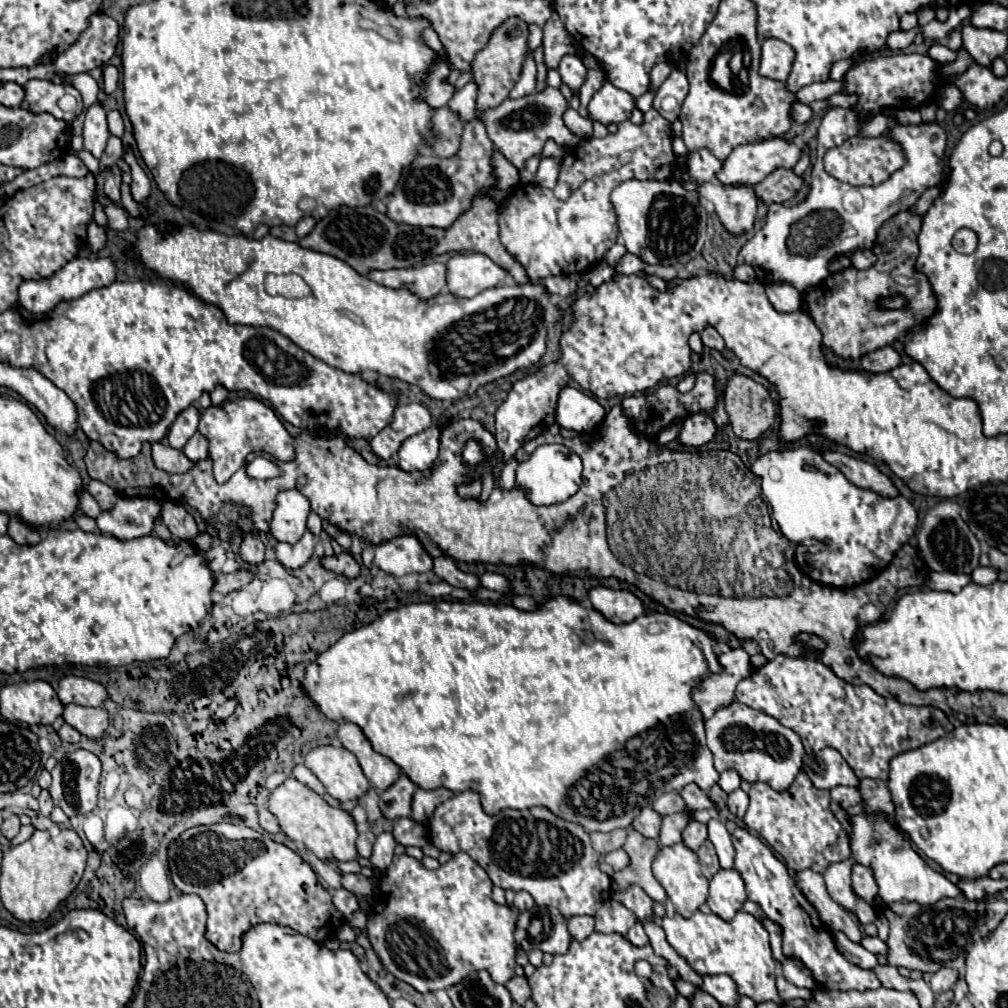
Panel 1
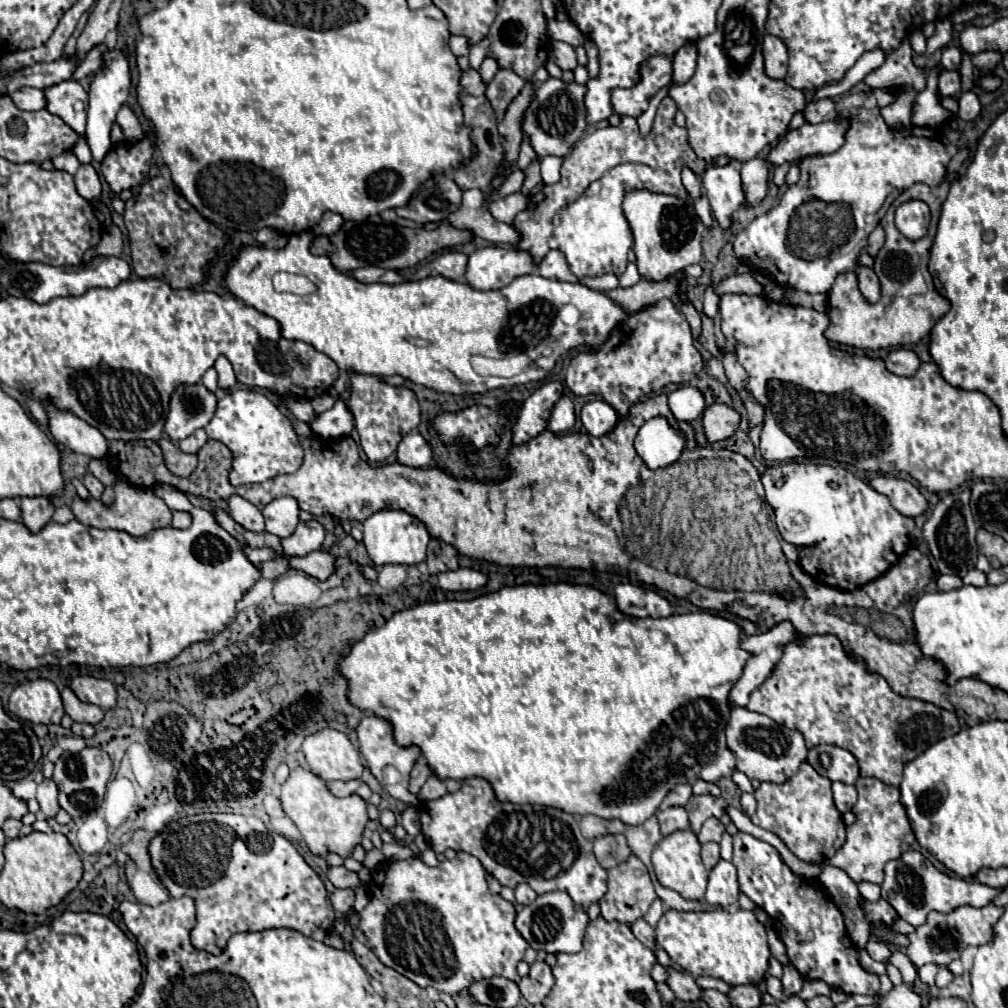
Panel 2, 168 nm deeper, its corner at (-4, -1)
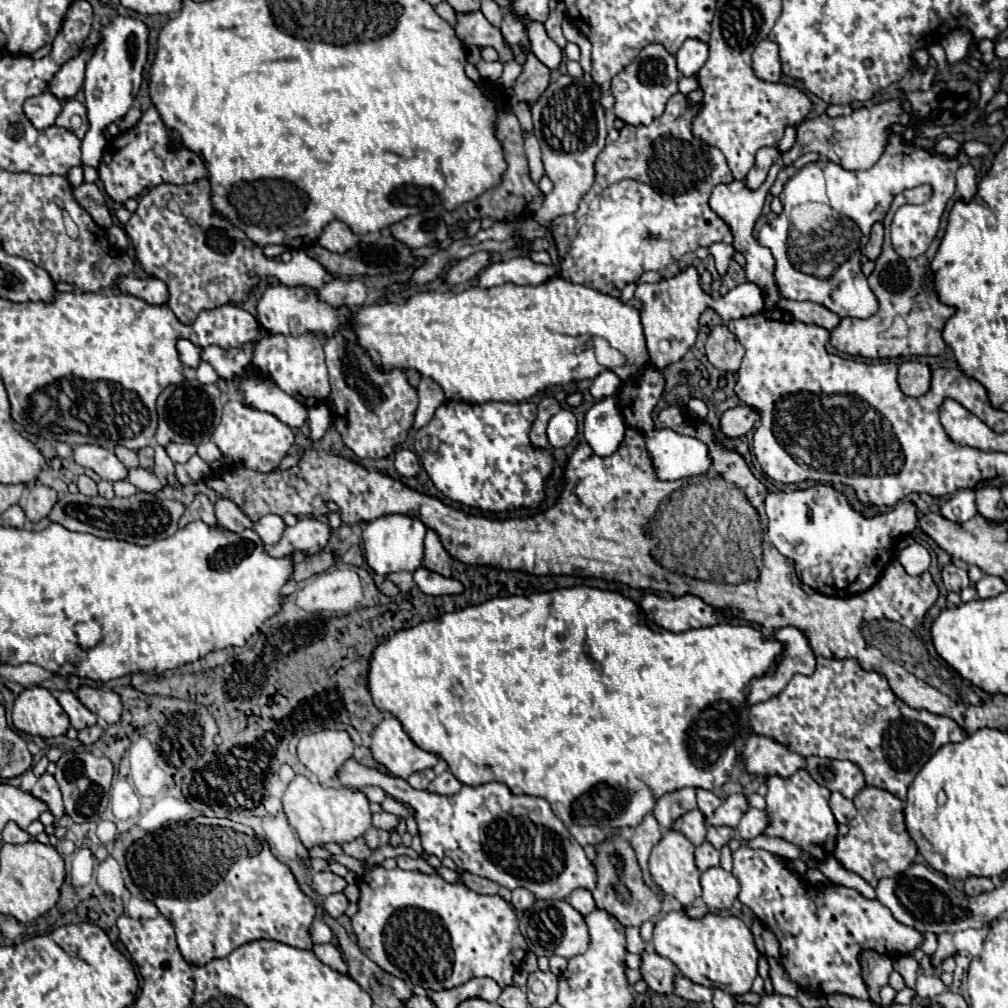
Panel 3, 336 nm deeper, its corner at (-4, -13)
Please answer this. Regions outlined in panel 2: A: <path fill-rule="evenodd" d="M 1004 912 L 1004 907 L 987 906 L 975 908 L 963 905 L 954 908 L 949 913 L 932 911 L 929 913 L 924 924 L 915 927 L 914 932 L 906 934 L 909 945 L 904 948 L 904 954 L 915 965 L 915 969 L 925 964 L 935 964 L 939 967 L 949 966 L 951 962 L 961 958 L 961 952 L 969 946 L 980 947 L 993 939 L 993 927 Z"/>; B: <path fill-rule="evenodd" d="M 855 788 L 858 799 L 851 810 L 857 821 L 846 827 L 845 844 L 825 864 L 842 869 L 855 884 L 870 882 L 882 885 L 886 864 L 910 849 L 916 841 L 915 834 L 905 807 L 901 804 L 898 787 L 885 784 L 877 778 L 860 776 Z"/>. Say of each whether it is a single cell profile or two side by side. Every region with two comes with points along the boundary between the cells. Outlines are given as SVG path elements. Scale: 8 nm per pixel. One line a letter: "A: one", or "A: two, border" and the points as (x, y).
A: one
B: one

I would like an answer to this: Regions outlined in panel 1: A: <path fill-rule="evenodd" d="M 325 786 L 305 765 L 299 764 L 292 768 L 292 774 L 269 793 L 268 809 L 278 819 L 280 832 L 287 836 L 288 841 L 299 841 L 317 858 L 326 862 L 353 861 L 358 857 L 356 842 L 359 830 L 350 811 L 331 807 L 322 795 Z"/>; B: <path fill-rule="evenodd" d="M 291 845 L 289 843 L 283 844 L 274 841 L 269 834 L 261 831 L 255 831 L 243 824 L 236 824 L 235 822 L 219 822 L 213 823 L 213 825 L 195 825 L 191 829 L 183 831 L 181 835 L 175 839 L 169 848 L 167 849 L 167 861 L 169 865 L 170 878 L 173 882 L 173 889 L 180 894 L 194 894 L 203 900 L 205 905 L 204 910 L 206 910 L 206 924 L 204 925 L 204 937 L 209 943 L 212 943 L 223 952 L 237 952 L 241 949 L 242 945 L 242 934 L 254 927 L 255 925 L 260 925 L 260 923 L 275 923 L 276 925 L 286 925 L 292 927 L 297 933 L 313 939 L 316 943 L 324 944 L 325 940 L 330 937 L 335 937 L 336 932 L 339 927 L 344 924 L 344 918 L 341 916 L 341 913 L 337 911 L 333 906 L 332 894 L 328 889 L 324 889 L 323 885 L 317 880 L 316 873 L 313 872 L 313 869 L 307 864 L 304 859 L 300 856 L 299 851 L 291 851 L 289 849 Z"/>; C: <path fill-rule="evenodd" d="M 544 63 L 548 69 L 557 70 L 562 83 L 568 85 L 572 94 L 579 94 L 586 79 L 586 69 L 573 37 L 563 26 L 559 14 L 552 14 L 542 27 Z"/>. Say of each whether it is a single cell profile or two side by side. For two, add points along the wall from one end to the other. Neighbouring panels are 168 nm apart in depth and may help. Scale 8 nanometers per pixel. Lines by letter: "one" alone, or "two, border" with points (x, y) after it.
A: two, border (290, 775), (308, 785), (321, 796)
B: one
C: two, border (578, 54), (566, 53), (558, 62), (555, 67), (556, 69)

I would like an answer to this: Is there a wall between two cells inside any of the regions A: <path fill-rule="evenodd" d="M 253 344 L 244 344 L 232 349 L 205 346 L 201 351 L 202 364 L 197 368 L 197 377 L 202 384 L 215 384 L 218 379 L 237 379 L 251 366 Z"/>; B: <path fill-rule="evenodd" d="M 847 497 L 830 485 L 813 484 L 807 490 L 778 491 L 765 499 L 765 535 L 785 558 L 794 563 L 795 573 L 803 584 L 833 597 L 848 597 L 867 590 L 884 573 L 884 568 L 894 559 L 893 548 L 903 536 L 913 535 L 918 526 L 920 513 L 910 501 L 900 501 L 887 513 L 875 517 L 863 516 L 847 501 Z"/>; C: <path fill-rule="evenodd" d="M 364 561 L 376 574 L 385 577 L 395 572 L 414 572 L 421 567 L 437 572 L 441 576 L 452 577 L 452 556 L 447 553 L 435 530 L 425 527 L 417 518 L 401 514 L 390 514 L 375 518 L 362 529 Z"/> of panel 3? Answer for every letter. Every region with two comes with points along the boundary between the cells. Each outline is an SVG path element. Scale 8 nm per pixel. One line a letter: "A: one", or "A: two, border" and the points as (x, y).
A: two, border (202, 361), (206, 361), (220, 377)
B: one
C: two, border (427, 528), (423, 538), (424, 560)

